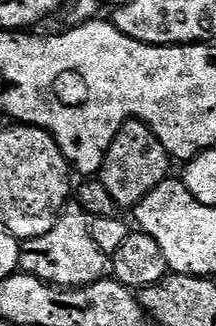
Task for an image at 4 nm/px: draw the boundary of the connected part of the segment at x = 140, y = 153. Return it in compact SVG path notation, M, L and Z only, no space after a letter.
M130 119L118 130L114 142L104 154L102 179L116 205L121 209L132 210L138 202L142 202L142 198L146 198L146 194L150 194L150 190L154 190L154 186L169 179L168 163L170 163L168 151L152 133L151 128L141 120Z

